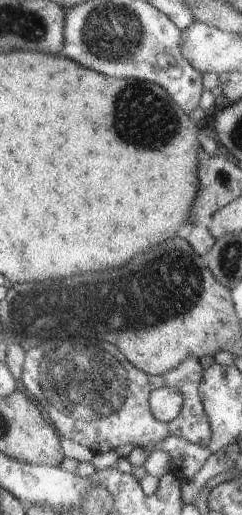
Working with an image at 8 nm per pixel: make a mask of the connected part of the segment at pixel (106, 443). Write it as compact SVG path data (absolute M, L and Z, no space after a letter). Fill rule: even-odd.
M82 338L48 340L24 352L19 381L28 398L38 402L57 435L76 442L93 455L112 451L120 444L132 444L133 448L153 446L170 435L206 446L211 432L197 391L203 371L198 359L190 355L164 374L148 375L126 362L112 344ZM160 387L172 387L181 395L179 413L162 422L153 418L145 404L148 394Z

